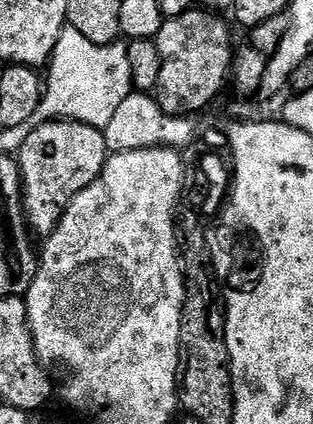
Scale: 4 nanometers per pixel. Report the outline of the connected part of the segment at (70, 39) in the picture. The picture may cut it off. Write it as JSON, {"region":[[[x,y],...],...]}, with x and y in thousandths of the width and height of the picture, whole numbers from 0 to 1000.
{"region":[[[208,61],[192,80],[150,167],[134,241],[109,276],[96,276],[93,302],[198,278],[243,281],[329,304],[377,267],[377,248],[390,248],[390,238],[403,238],[403,229],[428,215],[406,108],[383,97],[351,106],[300,106],[300,97],[275,97],[249,68],[220,61]]]}

